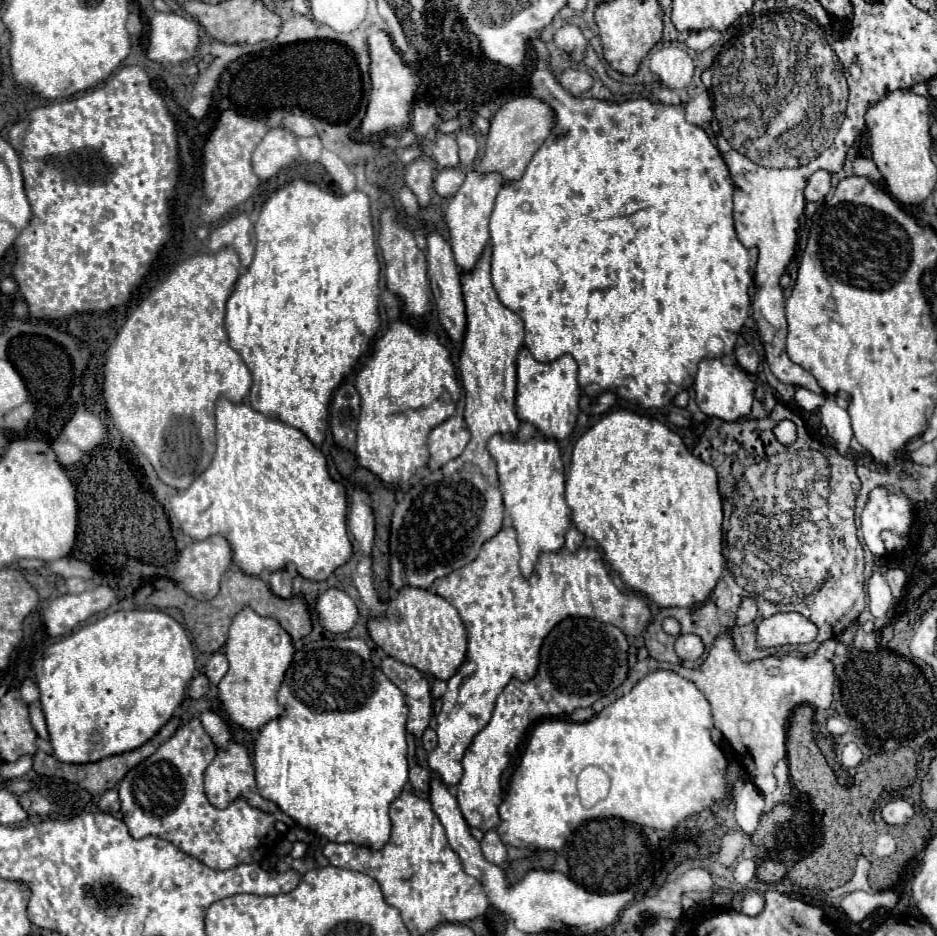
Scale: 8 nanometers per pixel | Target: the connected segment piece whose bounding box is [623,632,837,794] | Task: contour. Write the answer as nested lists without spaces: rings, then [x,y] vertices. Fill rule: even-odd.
[[[721,632],[711,650],[709,650],[709,656],[705,658],[705,662],[699,666],[699,668],[683,668],[681,664],[667,664],[667,662],[657,662],[649,656],[647,648],[639,648],[637,652],[637,664],[629,670],[629,676],[623,684],[625,690],[629,690],[637,680],[641,680],[645,674],[653,672],[653,670],[659,670],[659,668],[665,668],[665,670],[673,670],[677,672],[679,676],[691,680],[707,698],[707,702],[711,704],[711,710],[713,710],[713,718],[715,718],[715,728],[729,740],[729,744],[737,750],[737,754],[741,754],[743,758],[743,764],[745,768],[749,770],[751,774],[751,781],[763,794],[767,792],[773,792],[777,782],[773,778],[773,768],[775,764],[782,759],[786,758],[786,738],[787,738],[787,724],[789,724],[789,716],[791,712],[795,710],[795,706],[799,704],[813,704],[815,708],[829,708],[831,700],[834,700],[833,694],[833,682],[835,682],[835,674],[833,674],[833,664],[831,664],[831,658],[834,657],[837,640],[831,638],[824,641],[823,644],[817,649],[815,656],[767,656],[767,658],[761,658],[761,660],[751,660],[749,664],[747,662],[741,662],[739,658],[739,652],[733,644],[733,638],[729,632]]]

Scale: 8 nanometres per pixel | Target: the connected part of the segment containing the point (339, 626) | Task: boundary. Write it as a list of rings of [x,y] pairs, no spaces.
[[[329,588],[317,598],[317,612],[323,626],[335,634],[351,630],[357,622],[355,602],[343,590],[337,588]]]

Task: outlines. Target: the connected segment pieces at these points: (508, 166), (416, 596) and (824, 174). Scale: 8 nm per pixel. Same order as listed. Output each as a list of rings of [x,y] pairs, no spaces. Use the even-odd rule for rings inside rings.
[[[519,96],[505,102],[491,120],[491,130],[487,136],[485,156],[479,162],[481,172],[499,172],[505,180],[519,180],[523,176],[529,160],[539,150],[539,146],[551,134],[555,122],[553,108],[539,96]]]
[[[403,586],[397,596],[387,602],[387,610],[381,618],[371,616],[367,622],[373,642],[391,658],[415,666],[423,674],[431,674],[439,680],[449,680],[457,668],[465,662],[467,640],[465,626],[457,610],[441,596],[415,586]]]
[[[819,170],[811,176],[807,188],[805,188],[805,200],[809,202],[817,202],[817,200],[823,200],[827,196],[831,188],[831,172],[827,170]]]

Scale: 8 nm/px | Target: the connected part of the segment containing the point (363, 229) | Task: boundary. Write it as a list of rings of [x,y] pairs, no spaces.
[[[295,178],[291,182],[287,182],[283,188],[279,188],[277,192],[273,192],[269,196],[269,200],[263,204],[261,214],[257,218],[255,224],[255,234],[257,234],[257,246],[255,246],[255,256],[251,262],[251,266],[237,278],[233,292],[227,300],[227,314],[225,314],[225,328],[229,334],[229,344],[233,350],[237,350],[243,358],[243,362],[247,364],[247,368],[251,370],[253,376],[253,386],[249,392],[249,404],[271,416],[271,418],[279,418],[285,424],[299,428],[313,444],[321,444],[327,432],[327,414],[329,414],[329,402],[331,402],[331,394],[334,394],[337,384],[348,375],[349,370],[355,366],[355,362],[361,358],[361,354],[365,354],[371,338],[377,334],[379,330],[379,312],[377,312],[377,304],[379,304],[379,262],[377,262],[377,250],[375,250],[375,240],[373,240],[373,226],[371,226],[371,212],[369,212],[369,198],[355,190],[351,194],[333,194],[327,190],[321,190],[317,184],[307,182],[303,178]]]

